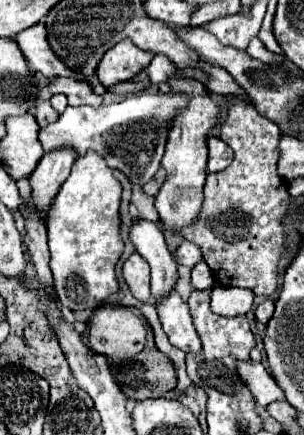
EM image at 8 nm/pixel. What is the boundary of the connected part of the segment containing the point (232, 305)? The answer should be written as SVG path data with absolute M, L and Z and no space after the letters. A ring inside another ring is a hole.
M217 285L211 291L211 309L217 315L225 315L225 317L245 315L253 305L253 297L255 293L249 289Z

